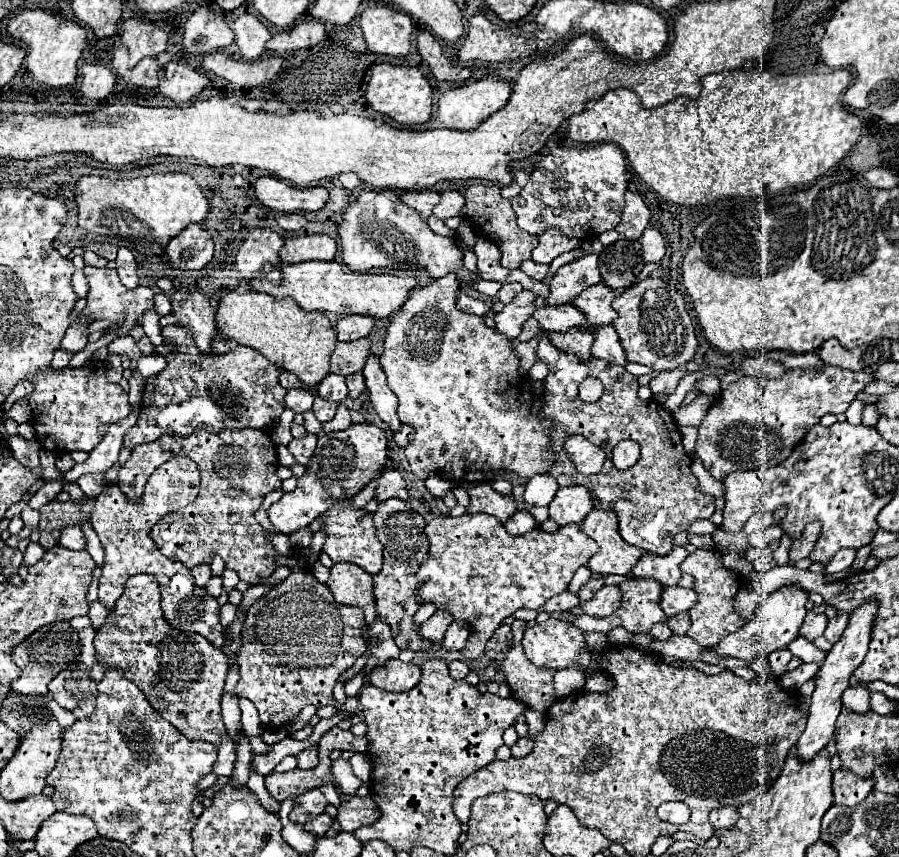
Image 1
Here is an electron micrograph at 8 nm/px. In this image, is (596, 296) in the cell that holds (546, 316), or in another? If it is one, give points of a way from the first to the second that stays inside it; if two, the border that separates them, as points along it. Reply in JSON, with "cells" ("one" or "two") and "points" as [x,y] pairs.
{"cells":"two","points":[[573,304],[575,305],[575,307],[577,307],[577,309],[580,309],[587,316],[587,319],[592,324],[599,326]]}

